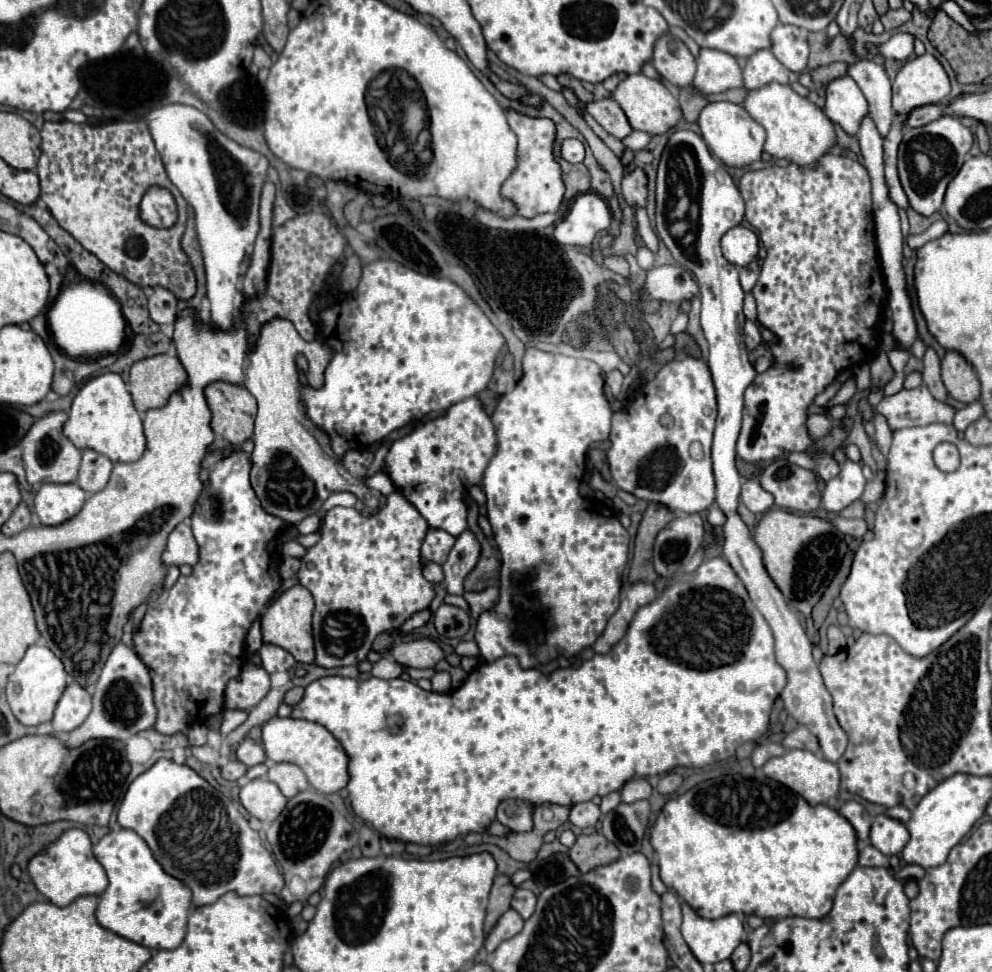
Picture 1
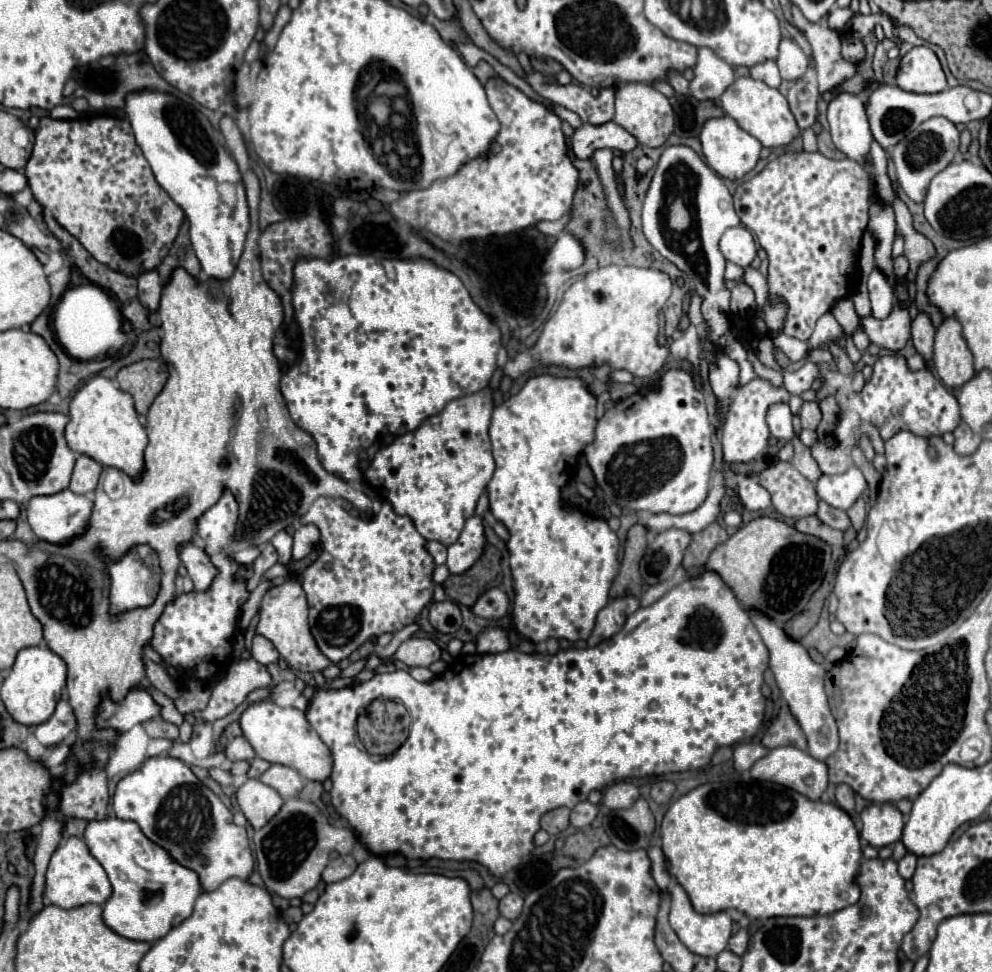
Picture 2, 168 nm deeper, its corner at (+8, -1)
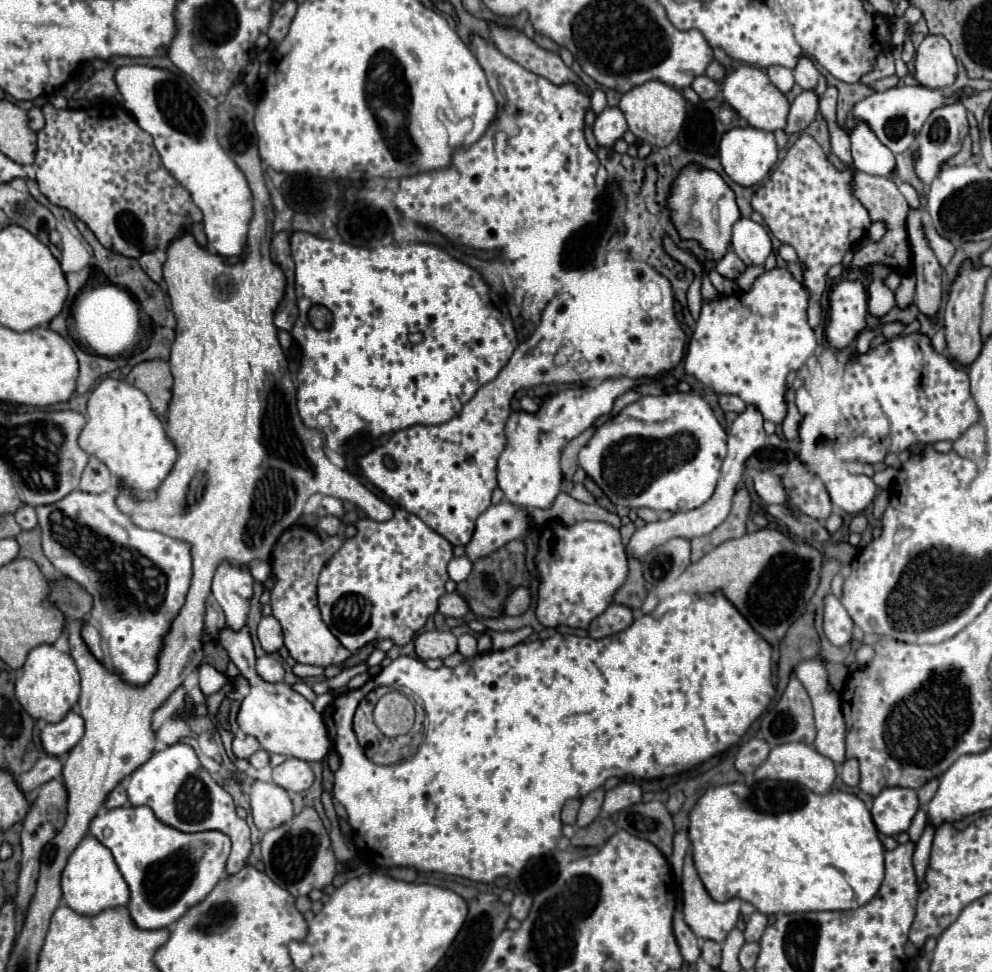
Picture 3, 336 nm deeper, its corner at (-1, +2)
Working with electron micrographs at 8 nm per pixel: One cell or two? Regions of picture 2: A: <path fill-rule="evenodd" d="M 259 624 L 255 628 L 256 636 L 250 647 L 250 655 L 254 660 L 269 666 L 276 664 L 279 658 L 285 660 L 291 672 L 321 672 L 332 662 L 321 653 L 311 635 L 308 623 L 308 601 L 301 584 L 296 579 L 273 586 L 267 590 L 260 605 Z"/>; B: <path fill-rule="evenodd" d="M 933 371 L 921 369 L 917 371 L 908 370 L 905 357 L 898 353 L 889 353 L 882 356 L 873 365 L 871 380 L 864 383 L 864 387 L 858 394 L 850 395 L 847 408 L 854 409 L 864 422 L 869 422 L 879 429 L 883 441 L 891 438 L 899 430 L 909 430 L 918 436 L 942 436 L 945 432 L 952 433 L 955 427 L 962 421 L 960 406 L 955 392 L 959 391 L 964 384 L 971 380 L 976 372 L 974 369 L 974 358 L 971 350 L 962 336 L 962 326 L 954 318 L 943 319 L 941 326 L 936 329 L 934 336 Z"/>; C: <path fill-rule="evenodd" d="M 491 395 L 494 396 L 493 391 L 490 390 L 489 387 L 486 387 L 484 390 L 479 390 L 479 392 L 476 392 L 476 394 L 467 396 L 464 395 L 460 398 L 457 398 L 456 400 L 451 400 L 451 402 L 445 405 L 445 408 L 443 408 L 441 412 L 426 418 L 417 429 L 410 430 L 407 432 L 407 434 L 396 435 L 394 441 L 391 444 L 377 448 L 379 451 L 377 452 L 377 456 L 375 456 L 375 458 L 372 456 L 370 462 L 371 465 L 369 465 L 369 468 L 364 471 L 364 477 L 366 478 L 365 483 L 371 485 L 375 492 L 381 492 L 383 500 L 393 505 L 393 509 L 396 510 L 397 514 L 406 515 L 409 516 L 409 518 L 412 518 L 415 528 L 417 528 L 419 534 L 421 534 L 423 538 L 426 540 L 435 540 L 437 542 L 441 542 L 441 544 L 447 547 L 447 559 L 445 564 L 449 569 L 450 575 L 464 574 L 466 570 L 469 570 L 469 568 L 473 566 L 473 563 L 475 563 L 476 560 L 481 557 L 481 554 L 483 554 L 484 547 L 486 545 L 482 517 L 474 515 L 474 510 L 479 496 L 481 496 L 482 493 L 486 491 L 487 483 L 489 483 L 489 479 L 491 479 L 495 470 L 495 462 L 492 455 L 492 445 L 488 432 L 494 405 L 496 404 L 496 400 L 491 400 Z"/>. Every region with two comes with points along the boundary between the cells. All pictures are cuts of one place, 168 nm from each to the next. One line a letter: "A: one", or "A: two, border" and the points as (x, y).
A: two, border (256, 635), (263, 635), (272, 644), (280, 657)
B: two, border (933, 371), (933, 374), (954, 392)
C: two, border (473, 514), (464, 523), (455, 541), (447, 547)

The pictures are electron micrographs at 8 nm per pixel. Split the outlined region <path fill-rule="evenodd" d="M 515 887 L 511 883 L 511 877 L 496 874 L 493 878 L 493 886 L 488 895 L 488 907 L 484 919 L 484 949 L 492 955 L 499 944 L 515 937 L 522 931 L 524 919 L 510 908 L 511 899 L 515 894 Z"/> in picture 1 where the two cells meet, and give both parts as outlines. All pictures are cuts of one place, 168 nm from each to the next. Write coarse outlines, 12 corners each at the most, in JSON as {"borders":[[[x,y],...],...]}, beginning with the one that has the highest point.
{"borders":[[[496,874],[488,895],[484,936],[510,909],[517,887]],[[515,909],[499,918],[484,949],[492,955],[500,943],[522,931],[524,919]]]}

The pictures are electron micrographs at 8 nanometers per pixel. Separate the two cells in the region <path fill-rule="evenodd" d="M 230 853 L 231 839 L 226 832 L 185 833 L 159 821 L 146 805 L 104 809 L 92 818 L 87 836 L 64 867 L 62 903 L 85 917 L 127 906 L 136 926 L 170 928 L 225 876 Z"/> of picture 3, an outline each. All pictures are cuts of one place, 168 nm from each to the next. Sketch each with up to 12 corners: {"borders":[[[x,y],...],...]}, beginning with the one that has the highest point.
{"borders":[[[146,805],[104,809],[136,926],[172,927],[225,876],[226,832]],[[89,833],[64,867],[62,903],[85,917],[128,906],[112,851]]]}

